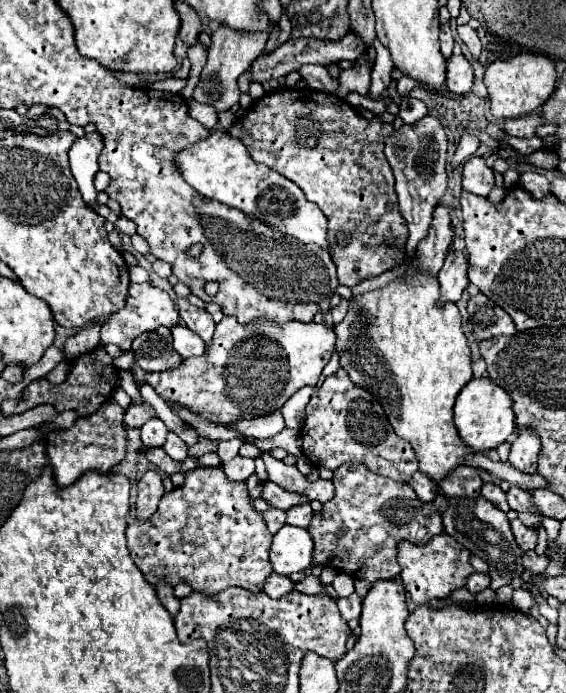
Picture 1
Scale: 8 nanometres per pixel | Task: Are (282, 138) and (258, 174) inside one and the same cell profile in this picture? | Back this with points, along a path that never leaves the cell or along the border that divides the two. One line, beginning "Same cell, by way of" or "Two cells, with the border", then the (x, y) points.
Two cells, with the border (227, 131), (228, 135), (240, 139), (244, 143), (256, 163), (264, 164), (272, 169), (272, 171), (276, 171), (276, 173), (296, 183), (308, 199)

